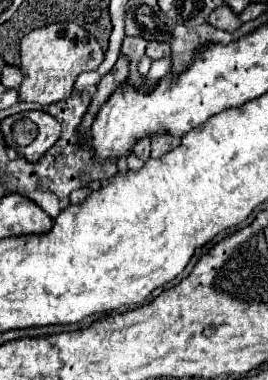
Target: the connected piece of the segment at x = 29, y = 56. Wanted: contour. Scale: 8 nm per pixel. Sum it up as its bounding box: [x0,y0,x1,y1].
[18,23,104,107]

